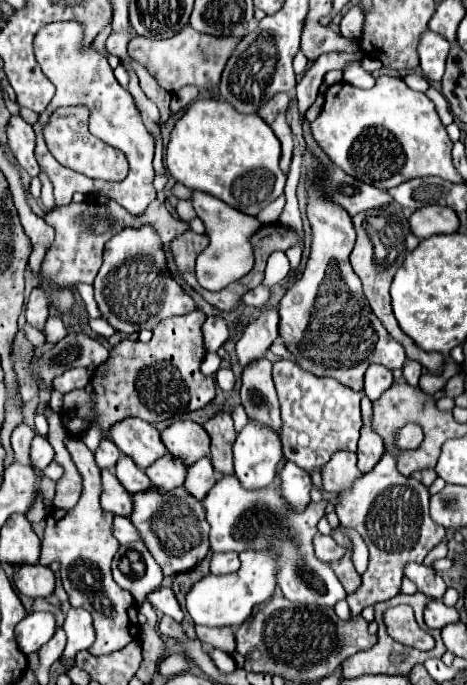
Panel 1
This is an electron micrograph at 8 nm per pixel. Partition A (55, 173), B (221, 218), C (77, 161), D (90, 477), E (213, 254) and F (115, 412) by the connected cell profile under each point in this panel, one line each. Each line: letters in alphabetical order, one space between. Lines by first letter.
A
B E
C
D
F

